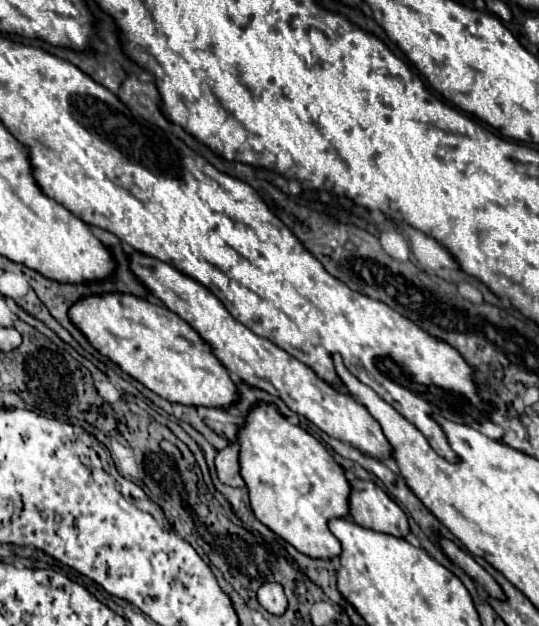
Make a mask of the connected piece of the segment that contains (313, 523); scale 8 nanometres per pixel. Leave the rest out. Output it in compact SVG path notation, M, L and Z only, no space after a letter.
M258 405L254 407L244 427L238 433L240 443L240 475L248 485L250 503L254 515L276 535L296 547L300 553L308 557L332 559L340 555L340 541L330 533L330 519L350 517L350 483L342 471L342 467L334 461L334 457L326 451L326 447L316 441L304 429L292 425L286 417L282 417L274 405Z

